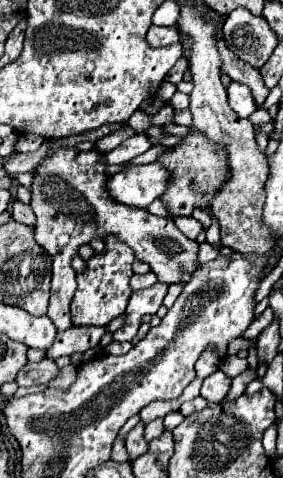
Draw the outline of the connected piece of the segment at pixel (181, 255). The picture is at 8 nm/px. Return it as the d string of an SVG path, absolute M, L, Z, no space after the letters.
M52 147L42 163L32 171L32 211L36 215L34 239L52 257L52 289L48 317L54 321L56 329L70 329L70 301L76 291L76 275L70 267L78 247L90 243L96 235L104 239L114 233L120 241L134 249L136 257L152 267L158 281L166 285L190 281L194 269L198 269L198 243L188 239L178 231L172 219L154 217L146 209L134 209L114 203L106 197L106 165L100 161L100 151L78 151L76 147Z

